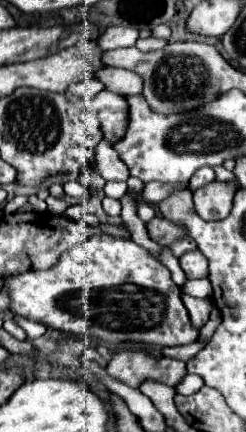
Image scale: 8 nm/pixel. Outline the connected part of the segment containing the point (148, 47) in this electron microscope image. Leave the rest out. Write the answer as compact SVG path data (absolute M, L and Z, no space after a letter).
M148 37L148 39L138 39L136 47L140 51L152 51L152 49L162 49L164 45L168 45L166 39L156 39L156 37Z

